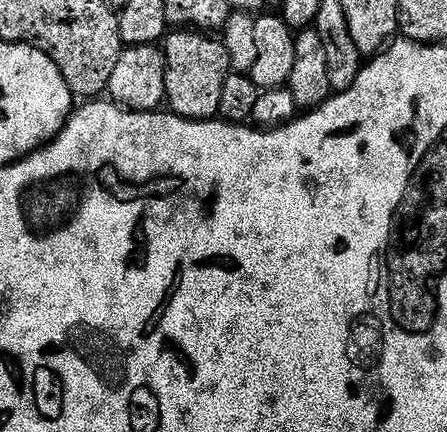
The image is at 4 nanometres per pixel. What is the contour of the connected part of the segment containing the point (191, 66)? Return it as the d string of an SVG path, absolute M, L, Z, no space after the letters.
M189 28L172 31L162 42L166 58L166 105L173 113L191 121L210 121L220 112L222 87L232 72L230 55L226 55L223 40L204 31Z

